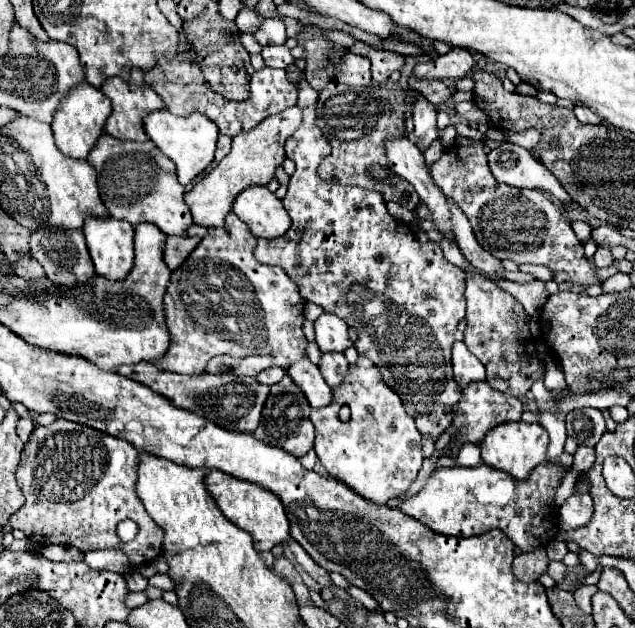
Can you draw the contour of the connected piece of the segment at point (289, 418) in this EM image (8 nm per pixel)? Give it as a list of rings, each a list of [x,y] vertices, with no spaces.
[[[286,375],[280,383],[270,387],[270,395],[266,399],[266,405],[264,405],[264,411],[260,417],[260,425],[254,431],[254,437],[272,445],[272,447],[280,447],[296,457],[302,457],[314,445],[314,425],[310,423],[308,413],[310,413],[310,405],[306,401],[304,393]]]

